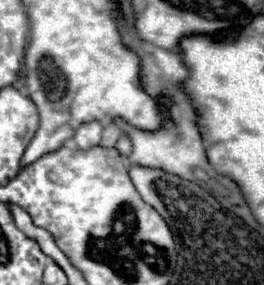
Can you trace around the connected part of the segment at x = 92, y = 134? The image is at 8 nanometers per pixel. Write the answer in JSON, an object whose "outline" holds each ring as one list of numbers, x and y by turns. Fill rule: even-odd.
{"outline":[[88,122,76,130,74,142,78,144,78,148,88,150,92,146,98,146,100,138,102,138,102,124,100,122]]}

